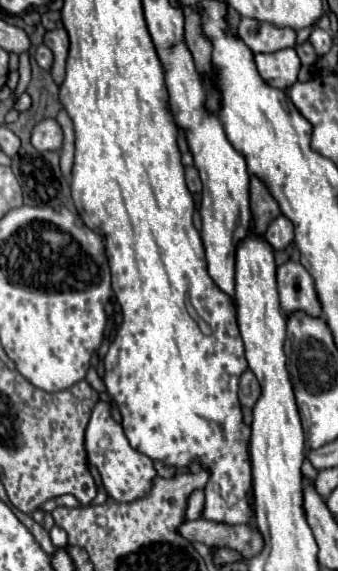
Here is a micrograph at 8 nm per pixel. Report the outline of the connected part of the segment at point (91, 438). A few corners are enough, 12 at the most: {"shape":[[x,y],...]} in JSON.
{"shape":[[109,403],[85,431],[89,465],[109,499],[149,495],[153,461],[129,445]]}

